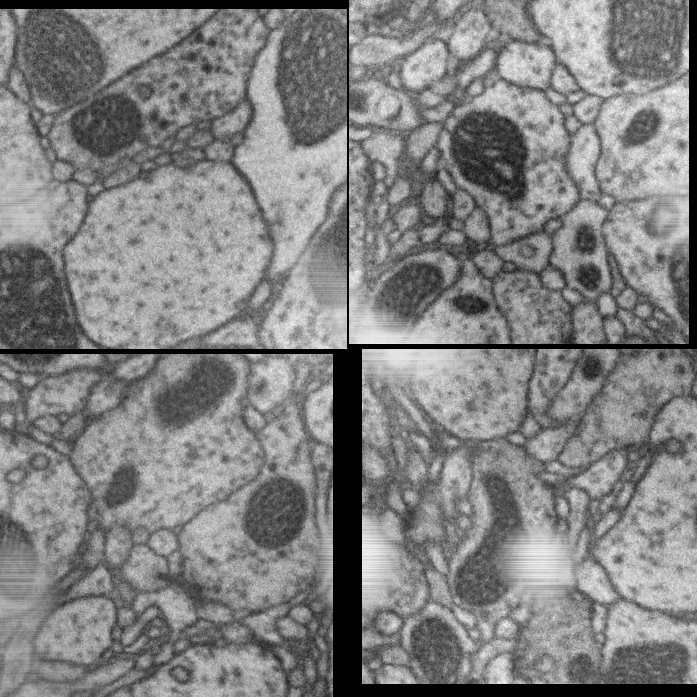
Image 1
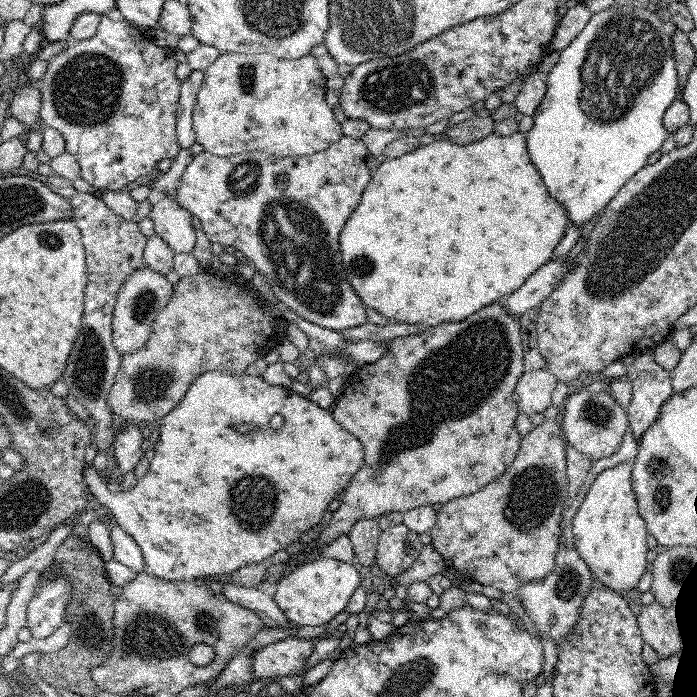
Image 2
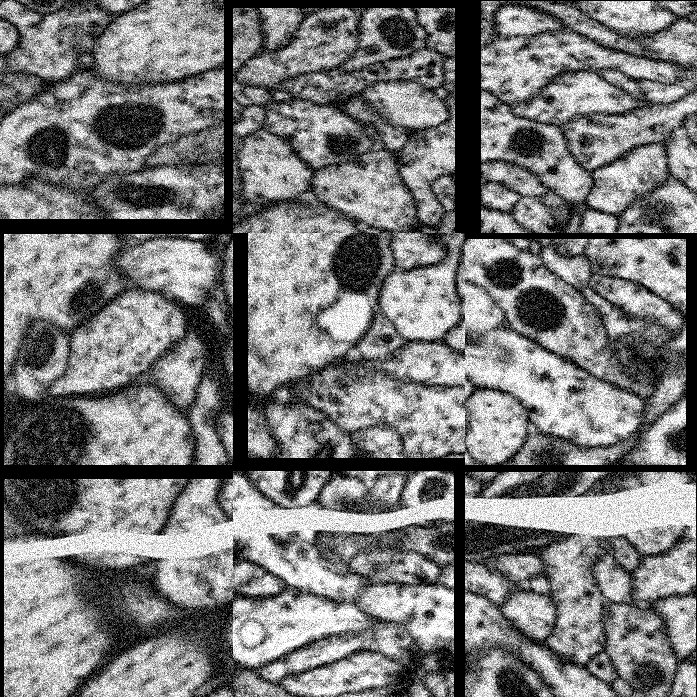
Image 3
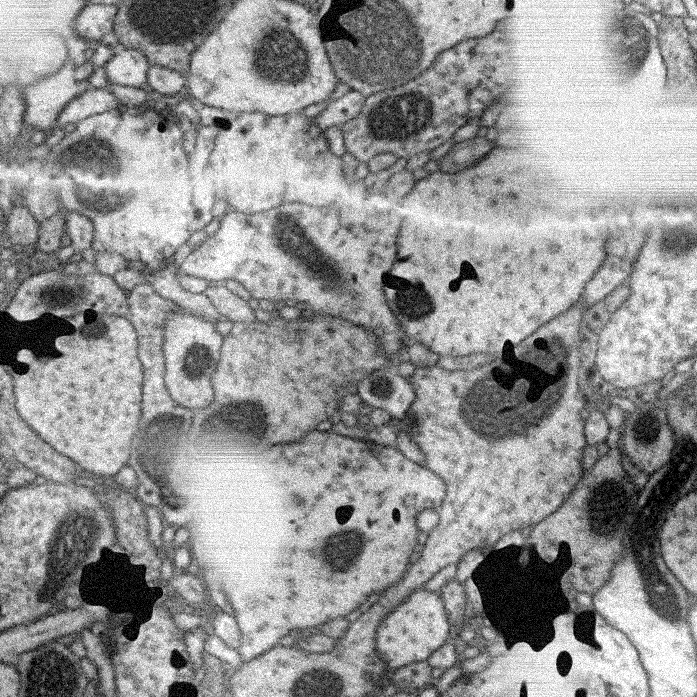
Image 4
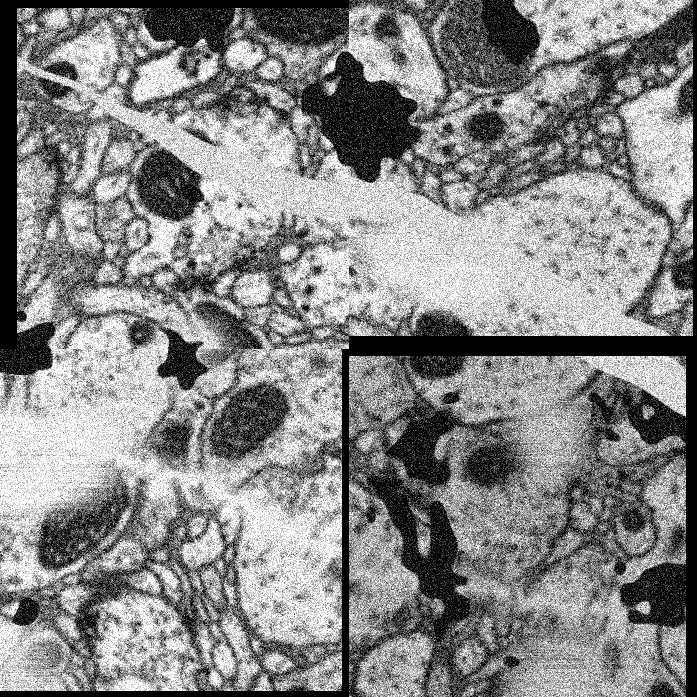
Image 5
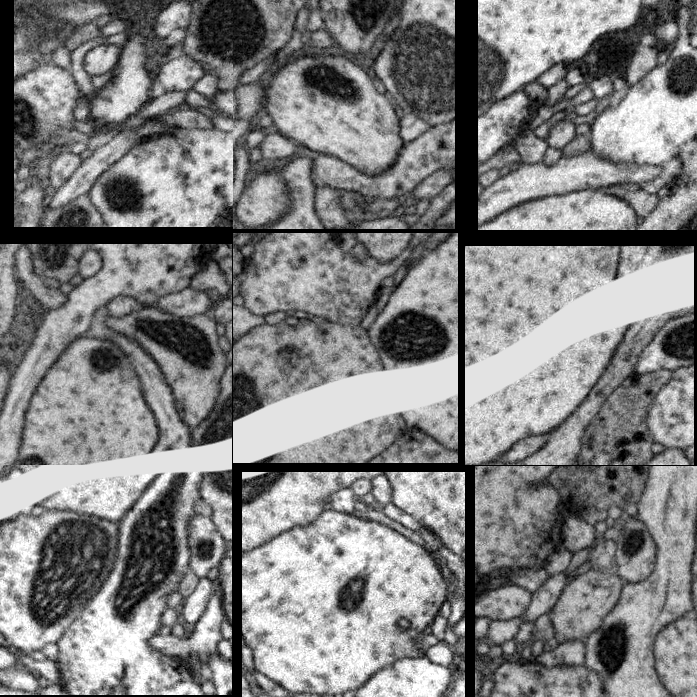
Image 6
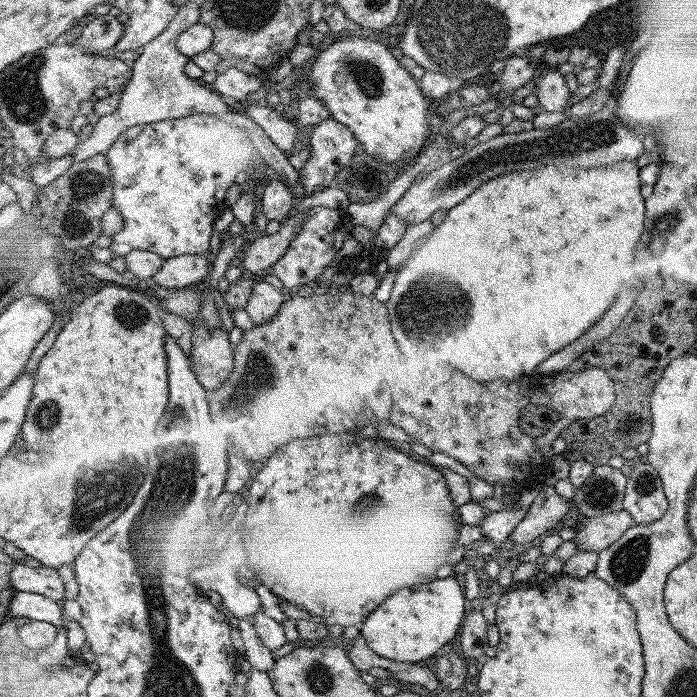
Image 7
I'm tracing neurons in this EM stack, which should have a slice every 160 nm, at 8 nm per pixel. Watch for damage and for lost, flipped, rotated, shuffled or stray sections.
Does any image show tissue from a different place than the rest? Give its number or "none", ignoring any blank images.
3

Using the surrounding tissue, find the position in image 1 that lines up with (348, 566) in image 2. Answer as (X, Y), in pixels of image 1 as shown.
(106, 599)

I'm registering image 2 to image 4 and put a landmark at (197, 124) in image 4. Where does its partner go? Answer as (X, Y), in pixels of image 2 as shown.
(196, 62)

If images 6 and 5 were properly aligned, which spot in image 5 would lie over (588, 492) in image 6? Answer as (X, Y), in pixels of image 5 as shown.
(580, 486)

